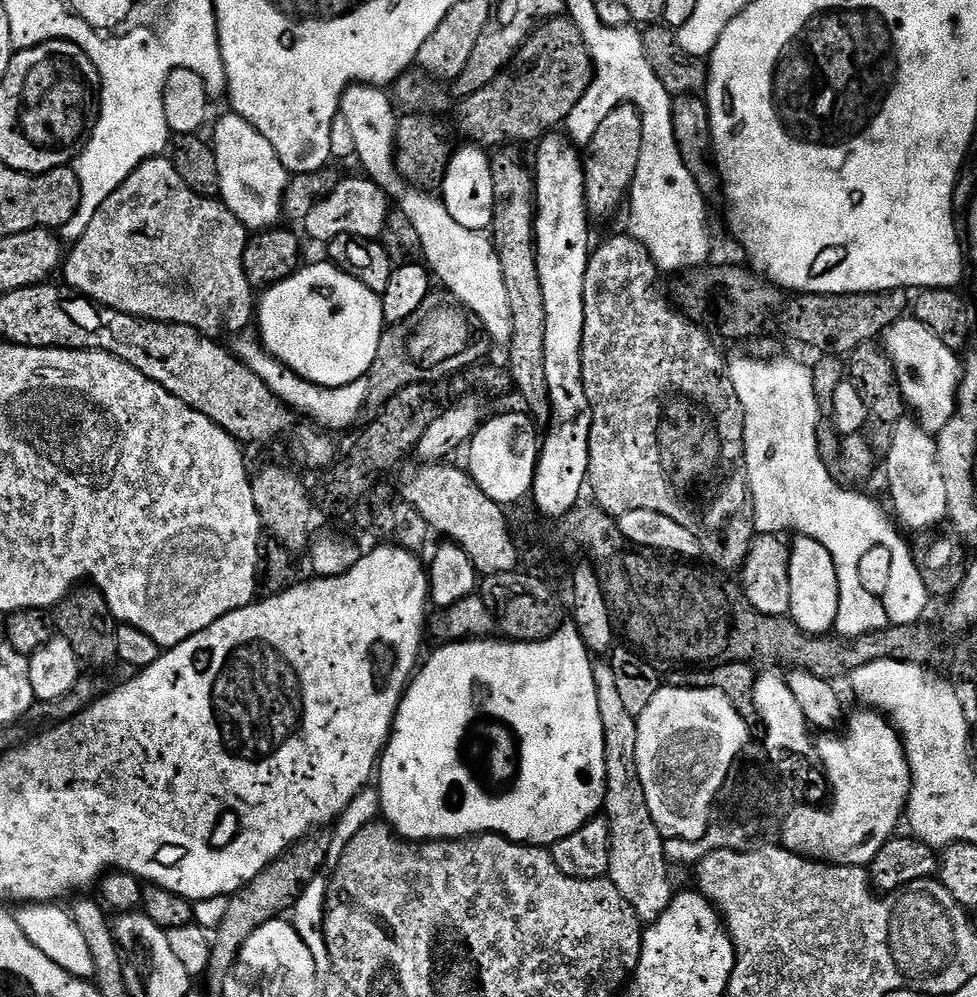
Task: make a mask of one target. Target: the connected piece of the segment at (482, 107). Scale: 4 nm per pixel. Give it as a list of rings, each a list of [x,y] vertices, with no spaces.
[[[570,18],[548,20],[533,32],[531,38],[520,47],[516,57],[501,70],[498,78],[490,82],[490,86],[482,86],[478,94],[463,97],[460,128],[476,146],[504,146],[509,142],[516,142],[512,140],[540,142],[544,137],[555,133],[559,129],[559,124],[561,127],[567,121],[568,115],[576,109],[578,102],[591,86],[593,75],[592,56],[576,23]]]

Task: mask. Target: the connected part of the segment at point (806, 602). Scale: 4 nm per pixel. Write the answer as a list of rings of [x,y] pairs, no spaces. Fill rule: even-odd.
[[[797,535],[790,547],[790,619],[812,636],[831,633],[836,626],[839,602],[839,574],[834,560],[822,543]]]

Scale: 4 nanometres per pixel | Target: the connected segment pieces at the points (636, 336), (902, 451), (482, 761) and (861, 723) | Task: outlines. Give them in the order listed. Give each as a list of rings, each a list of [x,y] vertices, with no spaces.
[[[623,234],[624,236],[612,236],[600,249],[598,247],[591,253],[589,258],[589,264],[586,266],[586,278],[585,278],[585,334],[582,338],[582,350],[581,350],[581,364],[582,364],[582,378],[584,379],[584,385],[586,386],[586,394],[588,395],[588,401],[592,407],[592,429],[590,430],[590,462],[588,463],[588,483],[587,487],[590,489],[590,496],[594,499],[595,507],[601,508],[604,512],[608,513],[613,518],[618,518],[623,512],[629,512],[630,510],[654,510],[655,512],[665,512],[670,518],[674,518],[674,522],[679,524],[685,524],[694,535],[700,540],[700,551],[708,560],[715,566],[721,573],[729,574],[728,572],[735,573],[737,570],[743,568],[744,559],[746,554],[750,550],[753,540],[756,539],[758,533],[756,530],[756,523],[754,522],[754,506],[752,505],[752,494],[748,491],[748,471],[744,465],[744,411],[742,410],[742,402],[738,402],[738,394],[734,394],[734,382],[730,378],[728,373],[729,361],[724,360],[722,353],[716,349],[716,344],[707,336],[705,329],[701,327],[695,320],[689,320],[684,315],[683,311],[674,309],[668,305],[668,300],[664,297],[664,292],[660,289],[660,279],[662,279],[662,273],[659,268],[656,267],[656,263],[650,258],[650,254],[646,250],[646,246],[642,242],[638,242],[630,234]]]
[[[902,419],[892,431],[892,445],[886,453],[886,460],[888,465],[884,472],[888,475],[888,492],[892,495],[891,511],[894,516],[896,511],[895,519],[912,532],[924,532],[935,524],[945,523],[948,520],[946,478],[942,478],[942,466],[938,462],[936,436],[922,430],[915,419]]]
[[[568,622],[559,628],[548,640],[536,640],[527,646],[508,646],[503,648],[496,638],[487,640],[462,640],[459,642],[448,642],[440,648],[432,657],[423,661],[422,667],[415,673],[414,679],[409,683],[403,698],[400,699],[400,708],[396,712],[396,720],[392,723],[392,734],[380,757],[378,765],[378,791],[380,793],[380,811],[383,819],[387,821],[397,836],[413,842],[426,840],[463,840],[465,836],[479,836],[481,834],[495,834],[504,836],[507,840],[517,840],[519,844],[535,844],[537,846],[551,846],[557,844],[562,838],[574,834],[588,820],[597,819],[598,813],[604,806],[604,795],[606,794],[606,754],[604,753],[604,735],[602,734],[602,718],[598,714],[598,690],[594,686],[594,660],[590,655],[588,647],[582,642],[576,625]]]
[[[860,711],[864,712],[847,717],[848,733],[845,736],[824,734],[820,741],[815,741],[814,752],[827,776],[829,787],[835,793],[836,808],[832,808],[832,812],[802,812],[796,808],[793,813],[783,817],[784,829],[780,832],[779,843],[795,856],[826,864],[868,866],[886,841],[897,835],[899,828],[896,827],[902,824],[908,795],[912,793],[912,771],[908,765],[908,755],[904,752],[904,742],[900,739],[900,733],[879,711]]]

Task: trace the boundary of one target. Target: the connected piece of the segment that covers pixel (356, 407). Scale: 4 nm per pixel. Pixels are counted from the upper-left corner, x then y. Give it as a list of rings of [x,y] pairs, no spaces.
[[[241,339],[240,345],[234,348],[240,361],[246,366],[250,366],[250,370],[254,370],[254,374],[258,374],[258,378],[262,378],[262,382],[266,382],[266,386],[270,386],[270,390],[274,390],[274,394],[280,402],[291,408],[293,413],[309,416],[313,420],[313,425],[319,426],[324,430],[333,430],[332,428],[348,428],[368,407],[368,395],[370,394],[370,382],[367,378],[355,380],[341,388],[319,388],[314,382],[310,382],[306,378],[302,378],[298,374],[294,374],[294,370],[290,370],[281,360],[276,360],[268,353],[263,344],[255,339]]]

